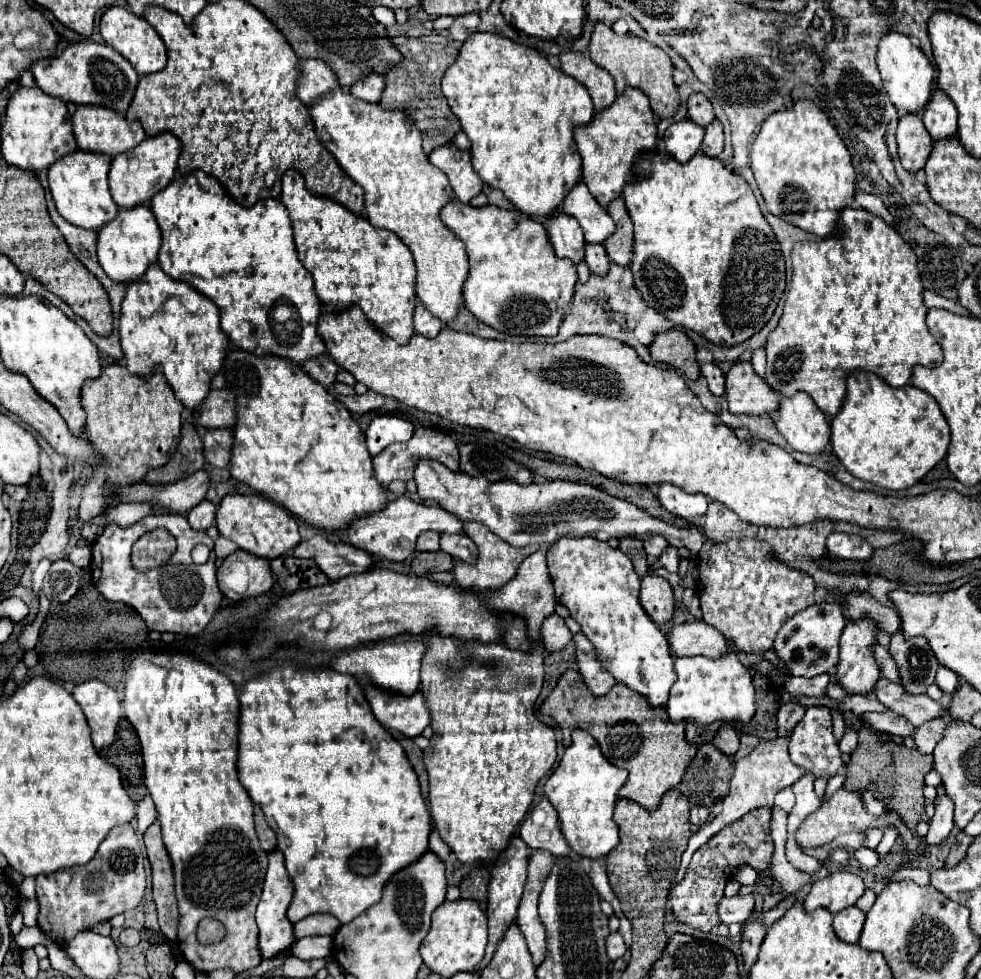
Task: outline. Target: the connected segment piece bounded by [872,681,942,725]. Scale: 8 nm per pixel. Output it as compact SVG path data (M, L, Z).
M878 681L872 689L872 695L890 711L896 715L906 717L912 725L922 725L928 719L942 715L942 705L938 701L932 701L926 695L912 695L902 685L894 683L882 683Z

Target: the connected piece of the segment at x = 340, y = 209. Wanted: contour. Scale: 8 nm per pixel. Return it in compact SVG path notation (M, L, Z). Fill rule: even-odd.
M288 169L282 175L280 201L286 205L290 213L298 257L302 265L312 273L314 289L320 301L332 311L346 309L348 305L360 305L364 315L376 329L380 329L382 333L404 345L404 341L414 335L412 315L416 305L416 265L410 249L388 229L378 229L370 225L366 217L350 213L350 209L346 209L338 201L310 193L310 189L306 189L304 177L294 169Z

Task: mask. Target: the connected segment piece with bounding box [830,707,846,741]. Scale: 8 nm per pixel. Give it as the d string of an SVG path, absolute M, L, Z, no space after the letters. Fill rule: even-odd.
M830 707L830 712L832 715L832 723L833 723L833 733L836 741L840 741L840 737L844 734L845 723L843 719L843 714L840 711L836 711L834 707Z

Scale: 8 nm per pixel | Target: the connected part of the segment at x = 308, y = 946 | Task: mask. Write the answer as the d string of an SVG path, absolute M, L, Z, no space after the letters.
M304 937L304 939L294 941L290 951L294 957L302 961L328 957L332 951L332 937Z

